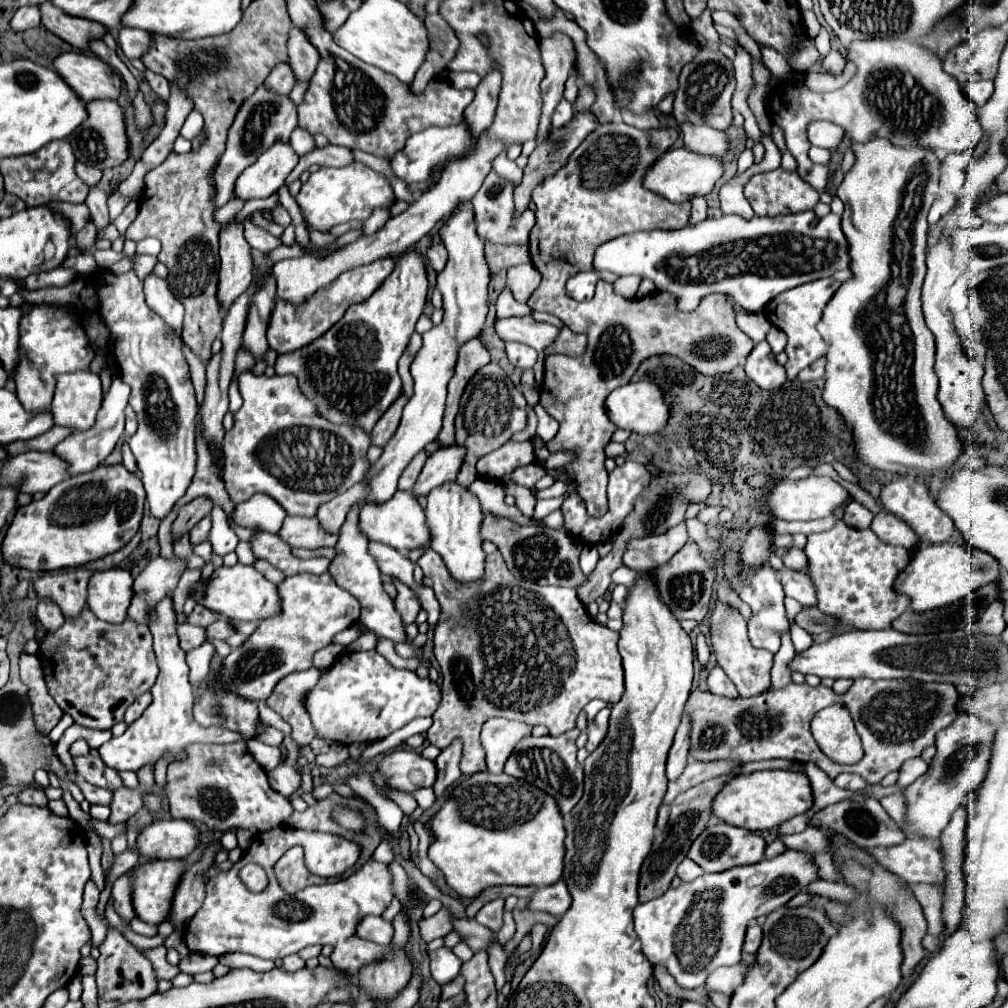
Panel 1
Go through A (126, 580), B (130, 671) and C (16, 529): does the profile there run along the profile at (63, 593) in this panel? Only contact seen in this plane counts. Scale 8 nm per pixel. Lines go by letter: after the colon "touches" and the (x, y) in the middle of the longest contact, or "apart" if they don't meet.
A: touches (87, 588)
B: touches (77, 616)
C: touches (64, 569)

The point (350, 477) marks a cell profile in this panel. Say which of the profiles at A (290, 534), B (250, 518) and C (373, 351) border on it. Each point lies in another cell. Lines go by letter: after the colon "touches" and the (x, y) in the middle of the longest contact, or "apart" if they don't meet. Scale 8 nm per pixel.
A: touches (301, 516)
B: touches (268, 496)
C: touches (316, 407)

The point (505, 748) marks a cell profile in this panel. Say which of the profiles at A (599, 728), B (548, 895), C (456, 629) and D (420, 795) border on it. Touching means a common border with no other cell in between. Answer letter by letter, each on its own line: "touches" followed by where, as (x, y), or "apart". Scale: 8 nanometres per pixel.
A: apart
B: apart
C: touches (482, 727)
D: apart

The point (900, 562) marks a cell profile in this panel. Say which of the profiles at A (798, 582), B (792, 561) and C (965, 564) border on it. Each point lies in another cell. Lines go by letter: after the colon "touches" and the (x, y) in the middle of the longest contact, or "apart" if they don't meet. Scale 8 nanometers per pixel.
A: touches (813, 587)
B: touches (807, 559)
C: touches (895, 580)

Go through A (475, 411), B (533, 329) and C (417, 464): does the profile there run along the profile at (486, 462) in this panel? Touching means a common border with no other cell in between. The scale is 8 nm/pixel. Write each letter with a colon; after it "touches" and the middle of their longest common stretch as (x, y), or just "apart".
A: touches (487, 454)
B: apart
C: apart

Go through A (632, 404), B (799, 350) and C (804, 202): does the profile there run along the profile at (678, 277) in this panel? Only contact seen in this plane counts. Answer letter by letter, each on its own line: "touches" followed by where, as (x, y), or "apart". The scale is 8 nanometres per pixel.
A: apart
B: touches (795, 287)
C: touches (784, 214)

